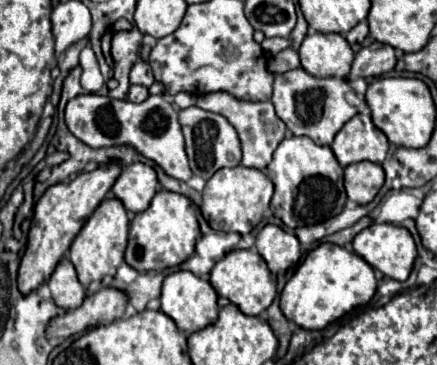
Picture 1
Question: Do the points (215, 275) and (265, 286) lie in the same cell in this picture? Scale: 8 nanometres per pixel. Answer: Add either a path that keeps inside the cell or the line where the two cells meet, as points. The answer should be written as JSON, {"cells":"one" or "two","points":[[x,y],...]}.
{"cells":"one","points":[[232,276],[236,268],[258,286]]}

